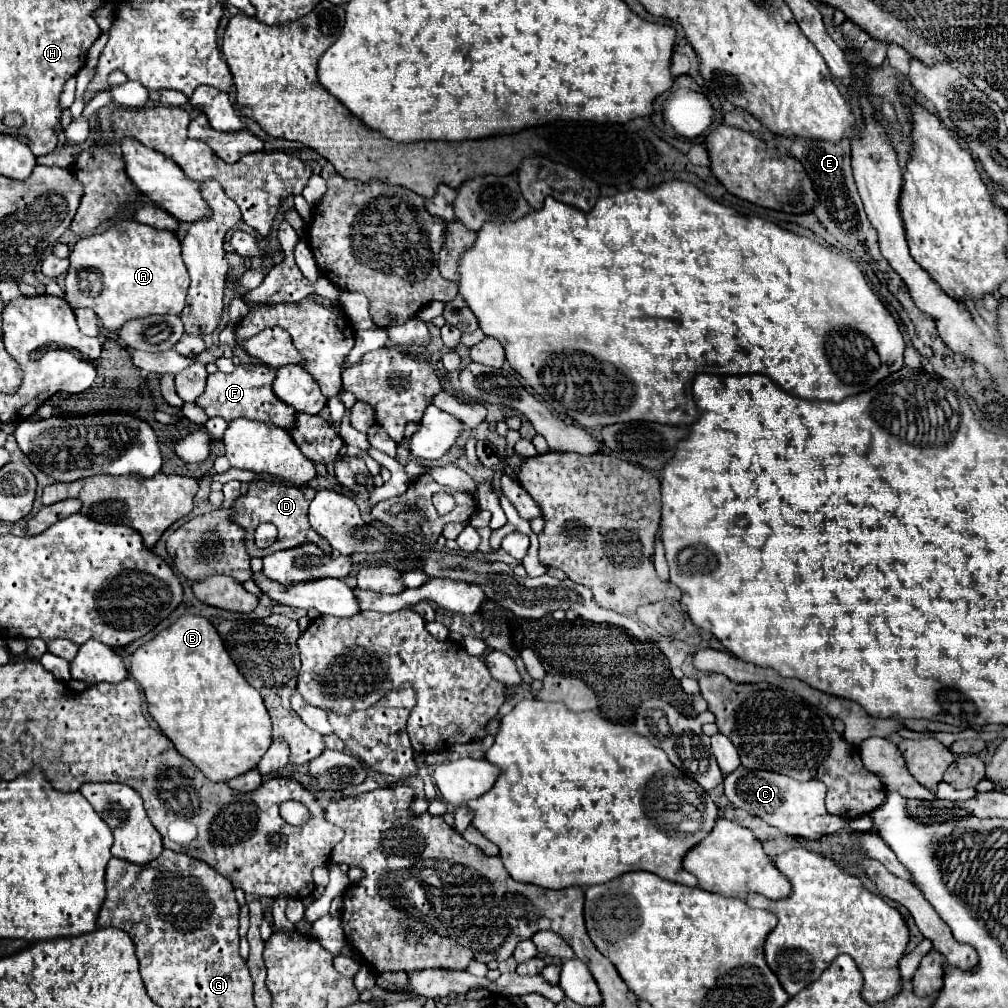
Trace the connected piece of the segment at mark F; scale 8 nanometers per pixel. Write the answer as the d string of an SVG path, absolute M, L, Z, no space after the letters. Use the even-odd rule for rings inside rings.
M255 363L253 369L245 369L243 365L239 365L233 373L211 373L207 377L207 387L205 393L197 399L197 405L201 409L205 409L205 413L209 417L223 417L227 423L231 423L237 417L247 417L247 419L255 419L255 421L265 421L265 423L273 423L279 425L283 429L293 429L293 425L297 425L295 417L297 411L285 403L281 403L275 393L273 393L273 381L275 381L275 369L267 367L263 363Z

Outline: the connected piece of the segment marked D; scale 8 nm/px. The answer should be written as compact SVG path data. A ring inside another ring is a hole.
M263 479L251 481L247 493L241 495L235 501L233 515L231 515L231 519L237 521L237 525L241 525L245 529L247 553L251 557L265 557L265 555L269 555L273 551L279 551L279 549L293 549L293 547L299 547L299 545L305 545L305 543L313 543L319 549L323 549L323 553L327 557L331 557L333 549L327 545L325 539L321 539L319 533L315 533L311 529L311 525L307 521L307 509L309 509L309 503L313 501L313 497L315 497L315 489L309 487L309 485L299 485L297 487L297 485L287 485L287 483L269 483L269 481L263 481ZM259 523L273 523L279 529L277 541L267 549L257 549L255 541L253 541L253 533L255 533Z

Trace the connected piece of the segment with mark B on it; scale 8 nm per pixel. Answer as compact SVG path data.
M183 615L169 629L139 647L131 657L131 675L143 687L149 715L169 737L175 749L187 757L209 781L229 781L257 767L271 745L271 719L263 705L263 697L241 677L237 665L229 657L215 625L205 617Z

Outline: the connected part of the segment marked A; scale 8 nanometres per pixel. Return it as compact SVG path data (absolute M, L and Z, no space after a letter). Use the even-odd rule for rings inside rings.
M121 221L101 235L89 235L75 243L65 277L65 299L73 309L89 307L109 331L119 331L127 321L147 315L179 315L185 307L189 273L181 259L181 243L171 231L159 231L139 221Z

